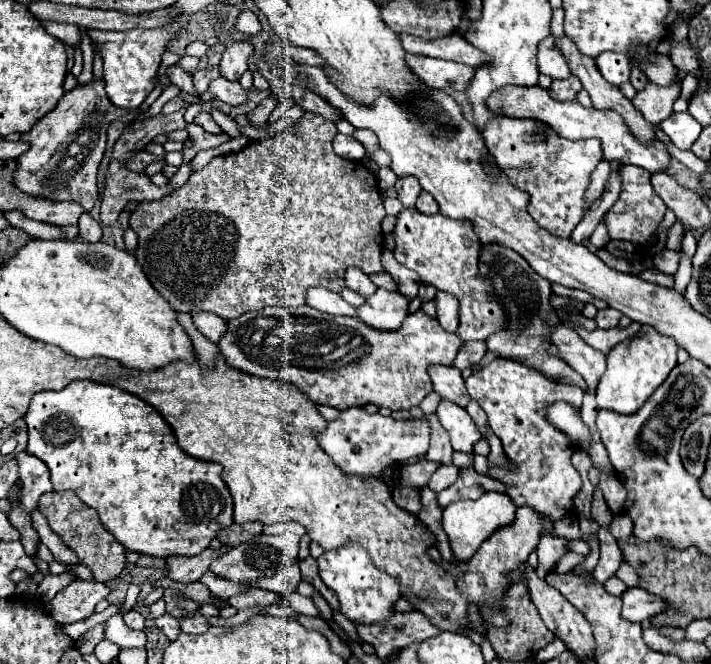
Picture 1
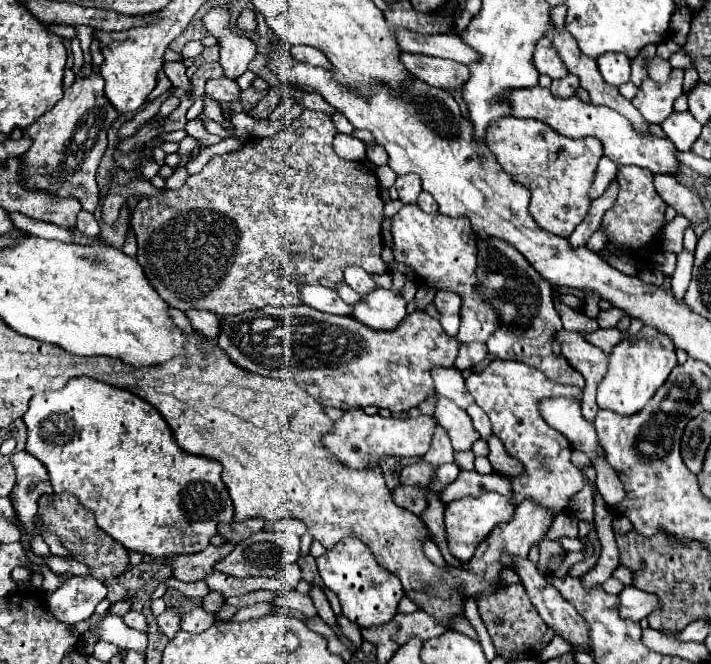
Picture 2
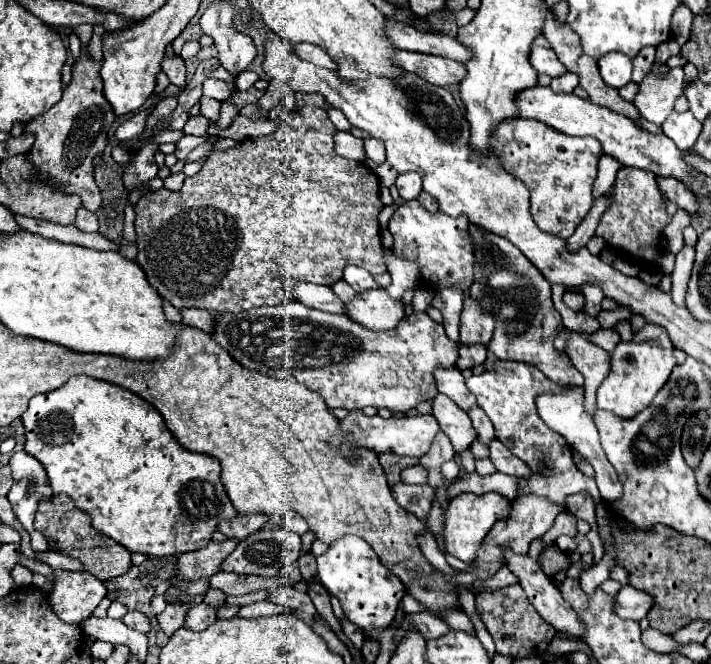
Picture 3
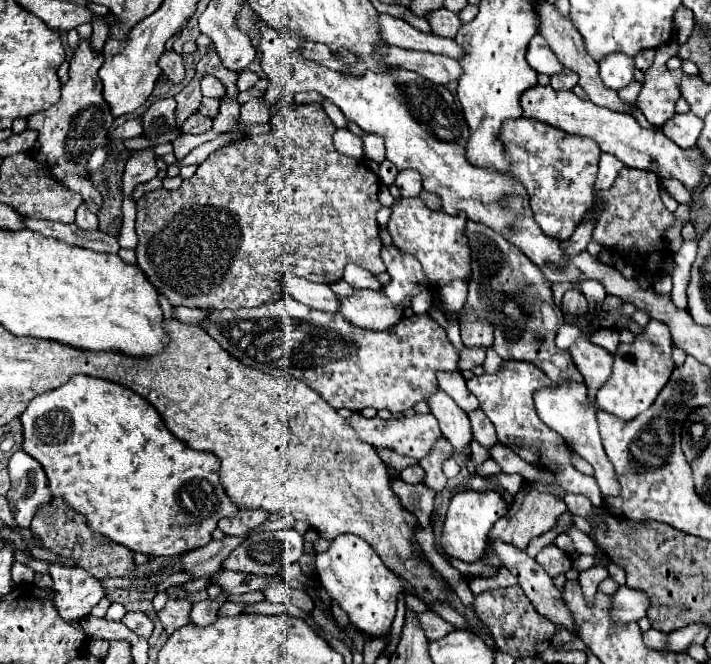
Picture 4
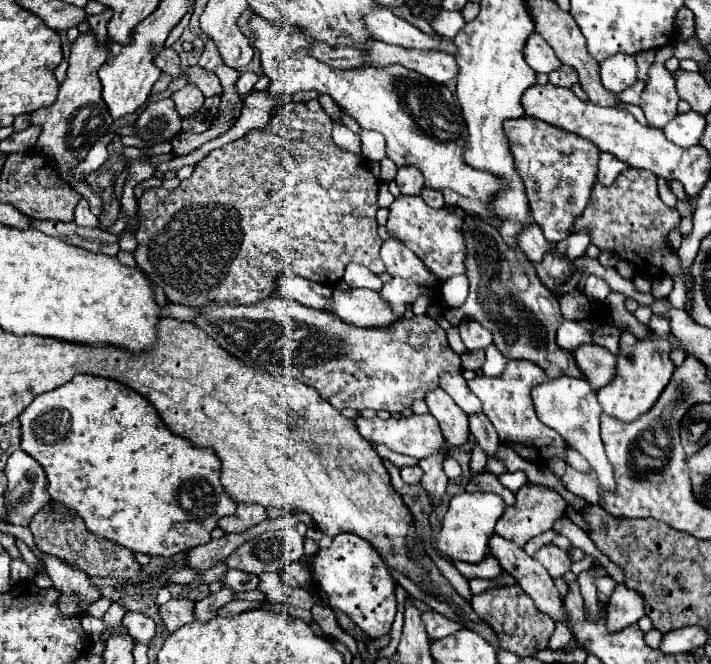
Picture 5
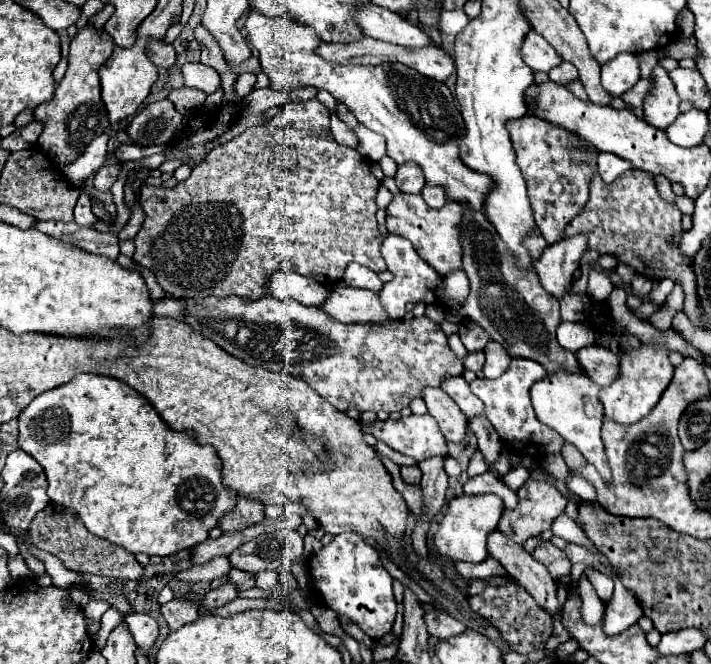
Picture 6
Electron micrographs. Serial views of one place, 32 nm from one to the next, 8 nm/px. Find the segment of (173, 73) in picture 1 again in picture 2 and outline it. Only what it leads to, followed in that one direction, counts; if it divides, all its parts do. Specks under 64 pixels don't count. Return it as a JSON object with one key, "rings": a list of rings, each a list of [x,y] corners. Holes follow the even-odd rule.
{"rings":[[[168,62],[164,64],[164,72],[168,76],[168,80],[172,82],[172,86],[184,90],[184,92],[190,92],[192,86],[190,86],[190,78],[186,76],[186,68],[182,66],[182,62]]]}

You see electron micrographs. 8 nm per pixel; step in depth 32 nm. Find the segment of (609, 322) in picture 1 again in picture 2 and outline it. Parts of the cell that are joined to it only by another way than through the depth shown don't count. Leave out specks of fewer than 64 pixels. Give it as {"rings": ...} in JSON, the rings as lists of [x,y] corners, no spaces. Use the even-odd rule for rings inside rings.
{"rings":[[[610,308],[610,310],[602,310],[596,320],[598,320],[600,328],[614,328],[620,322],[620,318],[624,318],[624,316],[626,316],[624,312],[620,312],[616,308]]]}

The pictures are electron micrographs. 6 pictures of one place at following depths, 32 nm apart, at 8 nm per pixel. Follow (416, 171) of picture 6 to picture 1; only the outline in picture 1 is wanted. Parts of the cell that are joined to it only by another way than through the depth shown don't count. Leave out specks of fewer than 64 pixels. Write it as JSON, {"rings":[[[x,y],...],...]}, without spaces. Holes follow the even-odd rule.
{"rings":[[[404,176],[404,178],[398,178],[398,182],[396,182],[396,192],[398,192],[398,200],[402,202],[402,206],[404,208],[412,208],[414,204],[416,204],[416,198],[418,198],[418,194],[420,194],[420,184],[418,184],[418,180],[416,178],[412,178],[412,176]]]}

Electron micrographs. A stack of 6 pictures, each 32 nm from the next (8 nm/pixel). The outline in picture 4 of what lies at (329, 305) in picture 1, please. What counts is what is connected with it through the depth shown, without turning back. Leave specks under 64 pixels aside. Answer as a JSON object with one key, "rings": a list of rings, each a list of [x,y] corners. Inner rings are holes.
{"rings":[[[284,276],[284,286],[290,292],[290,296],[314,310],[324,310],[324,312],[338,312],[338,298],[330,290],[328,284],[314,284],[298,276]]]}

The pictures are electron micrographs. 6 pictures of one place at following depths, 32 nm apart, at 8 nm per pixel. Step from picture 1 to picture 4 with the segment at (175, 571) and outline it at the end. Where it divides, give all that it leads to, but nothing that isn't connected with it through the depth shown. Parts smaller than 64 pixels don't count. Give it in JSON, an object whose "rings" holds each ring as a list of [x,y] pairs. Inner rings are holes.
{"rings":[[[226,536],[224,540],[212,540],[202,548],[196,548],[188,554],[180,556],[182,572],[186,572],[192,578],[208,578],[216,574],[222,568],[222,562],[228,558],[228,554],[242,542],[244,538]]]}

